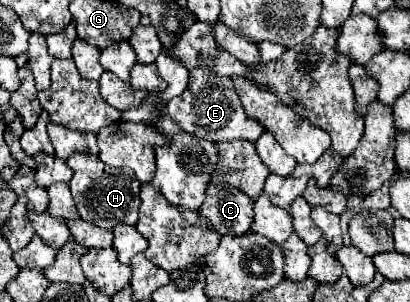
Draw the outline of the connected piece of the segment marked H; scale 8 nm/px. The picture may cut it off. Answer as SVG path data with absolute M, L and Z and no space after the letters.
M71 155L67 159L67 165L75 171L73 179L69 181L71 193L77 205L77 211L81 219L91 221L103 229L113 229L117 223L135 225L137 223L137 211L139 211L139 187L135 173L131 169L117 169L109 167L103 161L99 161L97 155Z

